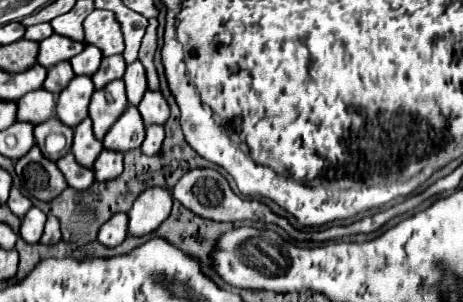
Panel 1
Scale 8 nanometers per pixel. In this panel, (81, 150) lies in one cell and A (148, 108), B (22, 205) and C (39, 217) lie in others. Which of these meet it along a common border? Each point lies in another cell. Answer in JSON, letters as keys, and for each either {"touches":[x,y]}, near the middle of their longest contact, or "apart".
{"A":"apart","B":"apart","C":"apart"}

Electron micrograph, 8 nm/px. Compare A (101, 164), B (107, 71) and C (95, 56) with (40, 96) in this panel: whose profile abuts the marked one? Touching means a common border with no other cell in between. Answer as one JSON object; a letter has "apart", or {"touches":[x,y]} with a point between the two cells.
{"A":"apart","B":"apart","C":"apart"}

